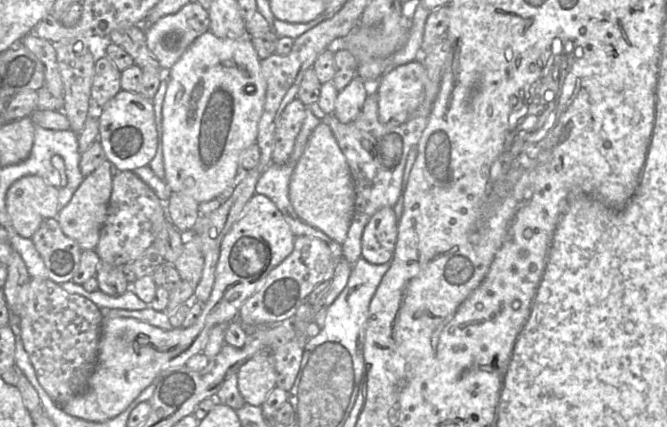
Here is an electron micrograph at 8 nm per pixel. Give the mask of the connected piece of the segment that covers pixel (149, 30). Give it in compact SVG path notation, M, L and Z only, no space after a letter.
M191 1L178 12L146 26L147 47L163 71L168 71L190 45L209 31L209 14L199 3Z

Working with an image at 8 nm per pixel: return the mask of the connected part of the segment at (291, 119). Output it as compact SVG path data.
M297 98L285 107L276 125L271 164L282 165L288 161L305 114L306 106Z

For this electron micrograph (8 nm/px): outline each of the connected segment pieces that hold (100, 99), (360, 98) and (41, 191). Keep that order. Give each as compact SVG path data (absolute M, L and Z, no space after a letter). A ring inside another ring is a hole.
M107 57L96 60L91 86L91 101L95 108L102 108L121 90L121 72L117 67Z
M355 77L339 91L333 114L343 124L354 121L361 113L364 103L375 86Z
M36 175L20 178L7 192L6 210L12 227L24 238L32 239L40 224L47 218L56 217L61 208L58 204L58 188Z

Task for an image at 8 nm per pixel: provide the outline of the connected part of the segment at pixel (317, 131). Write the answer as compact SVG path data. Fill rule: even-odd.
M321 121L311 133L290 177L289 196L297 215L308 225L342 244L354 214L355 189L347 160L331 127Z

